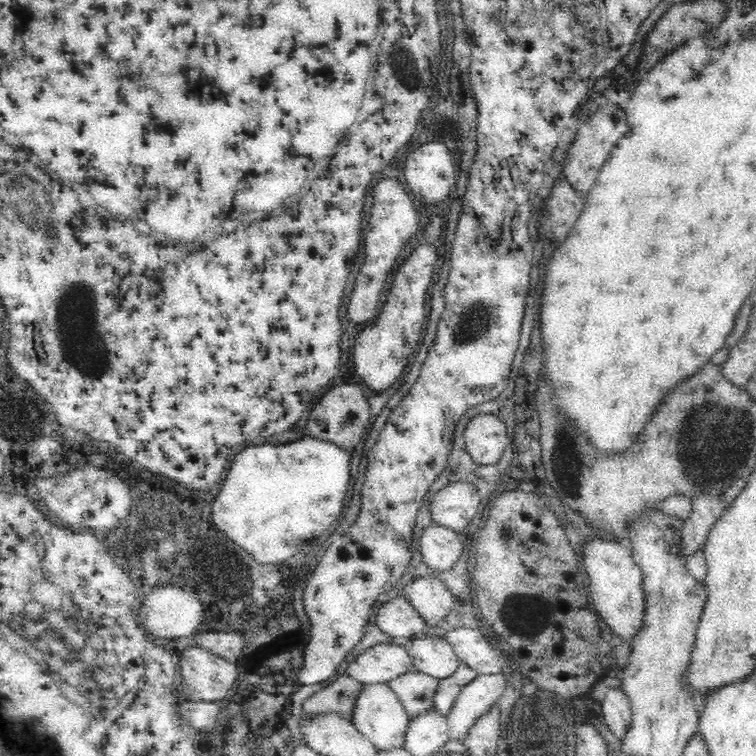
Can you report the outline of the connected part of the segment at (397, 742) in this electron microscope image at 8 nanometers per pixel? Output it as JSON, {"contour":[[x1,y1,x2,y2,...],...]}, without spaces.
{"contour":[[364,683,356,695,351,717,358,732,372,742,378,751,403,747,404,735,411,718,387,683]]}

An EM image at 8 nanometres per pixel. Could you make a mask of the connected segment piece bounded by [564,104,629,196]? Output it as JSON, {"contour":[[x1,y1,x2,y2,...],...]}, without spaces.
{"contour":[[606,104,596,114,592,114,592,118,588,118,584,122,586,124,580,124,580,130,576,134,576,140,572,142,570,154,568,154,566,164,564,164,566,182,583,196,590,192,590,188,594,186,594,182,596,182,596,178,598,178,598,174,600,174,602,166,611,155,613,148,629,131,624,112,616,104]]}

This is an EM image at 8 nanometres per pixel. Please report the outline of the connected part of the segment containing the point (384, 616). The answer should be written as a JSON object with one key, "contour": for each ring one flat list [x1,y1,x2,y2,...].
{"contour":[[402,594,386,599,373,616,382,632,390,637,412,638,418,633,428,631,422,615]]}

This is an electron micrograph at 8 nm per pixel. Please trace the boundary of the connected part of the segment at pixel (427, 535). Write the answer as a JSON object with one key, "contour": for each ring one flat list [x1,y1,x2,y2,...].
{"contour":[[433,522,422,531,420,553,431,570,448,570,462,554,461,537,451,528]]}

